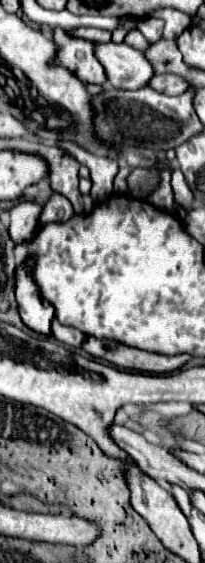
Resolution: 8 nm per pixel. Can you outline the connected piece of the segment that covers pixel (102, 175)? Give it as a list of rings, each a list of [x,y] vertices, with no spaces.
[[[59,141],[57,147],[63,149],[65,153],[69,153],[71,157],[75,157],[81,165],[85,165],[91,171],[91,181],[93,181],[91,197],[95,203],[105,201],[113,193],[113,177],[119,171],[119,165],[115,159],[93,155],[87,149],[83,149],[81,145],[71,143],[71,141]]]

